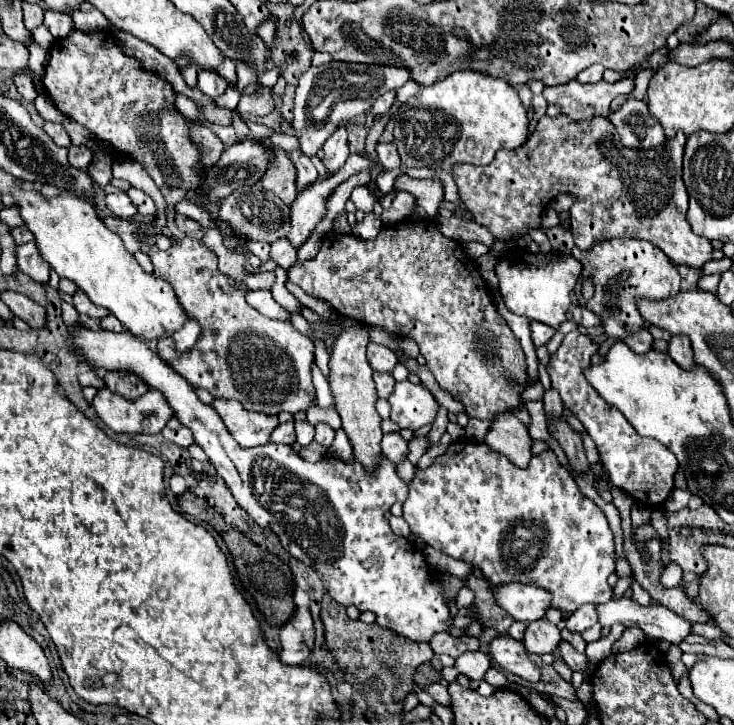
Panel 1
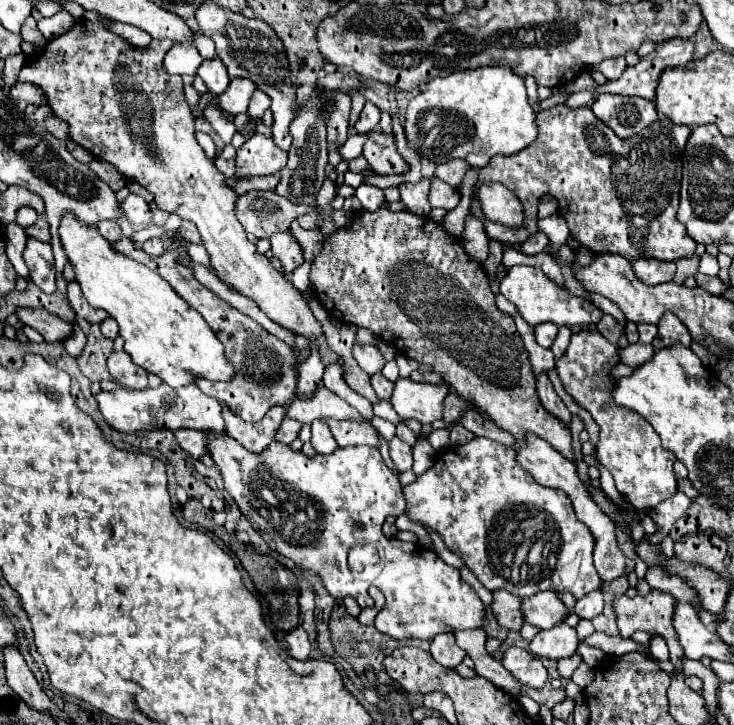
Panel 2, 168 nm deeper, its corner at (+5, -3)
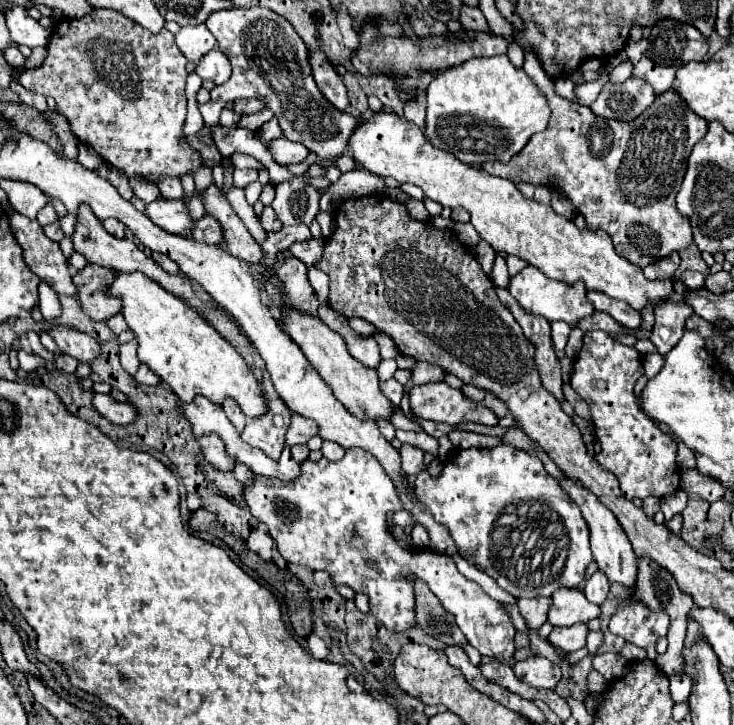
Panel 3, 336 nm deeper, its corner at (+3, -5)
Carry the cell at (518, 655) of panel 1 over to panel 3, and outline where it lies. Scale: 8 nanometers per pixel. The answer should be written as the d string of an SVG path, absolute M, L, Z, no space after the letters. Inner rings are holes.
M533 656L529 660L515 662L513 670L521 682L535 686L535 688L555 688L557 682L561 680L559 664L547 658L541 658L541 656Z

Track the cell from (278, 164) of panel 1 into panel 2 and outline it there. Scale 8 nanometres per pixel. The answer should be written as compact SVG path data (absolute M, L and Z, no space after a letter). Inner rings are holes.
M297 220L293 222L293 226L291 226L289 230L295 234L297 242L299 242L301 246L305 246L305 248L303 248L303 250L305 250L305 260L311 262L311 260L321 252L321 246L324 244L325 237L323 237L319 230L309 230L309 232L305 232L305 230L299 226Z

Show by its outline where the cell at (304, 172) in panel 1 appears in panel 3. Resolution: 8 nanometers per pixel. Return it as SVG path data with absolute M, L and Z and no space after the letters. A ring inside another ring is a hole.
M261 6L231 8L213 12L205 24L217 38L219 48L229 56L233 64L233 74L223 86L211 90L211 100L207 104L199 106L205 120L203 130L199 130L197 134L199 142L209 146L215 144L209 128L219 124L219 112L229 100L259 98L271 102L269 108L275 112L283 134L289 140L309 148L321 160L335 160L347 152L349 136L357 128L359 118L335 110L333 104L319 92L311 76L307 46L303 44L295 28L291 28L291 24L283 20L283 16Z

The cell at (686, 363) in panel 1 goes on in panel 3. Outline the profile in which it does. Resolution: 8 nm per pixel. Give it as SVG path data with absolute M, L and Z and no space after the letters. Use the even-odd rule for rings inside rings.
M663 302L655 306L655 326L651 342L665 356L683 336L685 320L691 316L691 306L685 302Z

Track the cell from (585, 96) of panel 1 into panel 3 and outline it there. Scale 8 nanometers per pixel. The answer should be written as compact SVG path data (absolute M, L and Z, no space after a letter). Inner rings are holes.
M659 20L659 24L653 24L651 36L647 40L633 42L629 38L625 48L627 58L633 62L633 76L643 78L647 84L653 86L657 94L673 86L677 68L691 60L703 60L707 50L707 38L703 38L703 34L697 28L691 28L691 24L683 24L679 20Z

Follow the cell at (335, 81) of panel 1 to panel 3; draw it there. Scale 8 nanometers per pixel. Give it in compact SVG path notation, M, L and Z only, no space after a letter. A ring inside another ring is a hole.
M307 174L293 176L287 182L277 184L275 200L271 208L275 210L277 218L283 226L291 224L311 224L315 214L319 212L319 192L317 188L305 184Z

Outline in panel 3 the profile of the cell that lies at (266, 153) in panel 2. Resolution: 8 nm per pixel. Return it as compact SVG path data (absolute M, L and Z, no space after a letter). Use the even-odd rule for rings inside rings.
M285 136L277 138L271 142L269 146L273 158L277 164L281 166L289 166L289 164L301 164L307 156L309 156L309 150L303 146L303 144L297 144L297 142L291 142L287 140Z

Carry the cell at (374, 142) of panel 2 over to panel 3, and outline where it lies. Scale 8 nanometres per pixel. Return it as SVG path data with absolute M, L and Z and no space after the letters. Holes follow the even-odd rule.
M381 110L381 112L373 112L369 118L361 118L359 128L355 128L355 132L351 134L349 148L353 152L355 162L359 162L365 170L369 170L369 172L373 172L381 178L395 178L401 184L403 182L415 184L415 186L423 188L423 192L429 200L433 200L441 206L449 206L449 208L461 206L461 208L465 208L471 214L471 224L475 226L479 236L485 242L489 242L495 252L507 252L507 254L519 256L519 258L527 260L529 264L533 264L535 268L539 268L545 276L551 276L551 278L567 282L567 284L583 280L587 290L605 292L607 296L611 296L615 300L627 302L631 308L635 308L639 312L645 308L645 304L649 300L661 302L673 292L671 280L647 280L639 266L631 264L629 260L623 260L613 250L613 242L607 236L607 232L577 228L573 224L573 220L555 214L555 210L551 206L545 206L545 204L539 204L535 200L525 198L511 180L495 178L495 176L487 174L485 170L477 170L469 164L463 164L451 152L435 148L427 140L427 136L423 136L423 130L419 126L415 126L413 122L405 120L399 114L393 114L393 112L389 114L389 112Z

